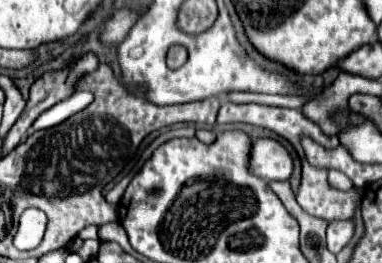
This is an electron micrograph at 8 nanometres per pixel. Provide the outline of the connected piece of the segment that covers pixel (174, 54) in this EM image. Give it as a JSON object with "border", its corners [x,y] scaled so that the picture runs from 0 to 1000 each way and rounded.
{"border":[[[453,171],[448,186],[442,186],[442,202],[437,202],[437,247],[448,247],[448,262],[458,255],[469,255],[469,247],[479,247],[490,232],[490,186],[479,186],[474,171]]]}

